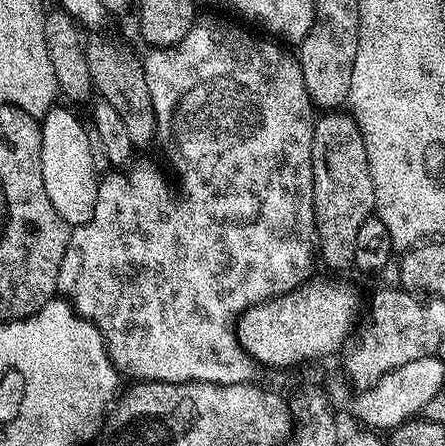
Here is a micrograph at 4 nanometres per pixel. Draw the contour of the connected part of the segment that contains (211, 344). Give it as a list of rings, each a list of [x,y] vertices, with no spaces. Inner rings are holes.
[[[196,17],[195,22],[189,28],[189,32],[177,45],[166,48],[148,49],[146,51],[148,53],[147,59],[143,58],[141,62],[143,67],[143,79],[145,80],[145,84],[149,84],[149,96],[153,100],[157,142],[158,145],[163,145],[163,150],[167,153],[167,158],[171,161],[171,166],[175,169],[176,176],[179,177],[179,190],[183,195],[178,198],[178,196],[171,191],[170,184],[151,166],[135,166],[128,174],[121,174],[125,172],[104,173],[99,184],[97,200],[93,208],[93,216],[85,225],[76,226],[70,231],[67,247],[65,248],[65,256],[61,256],[61,264],[57,272],[57,284],[55,285],[56,291],[70,302],[72,308],[75,309],[81,317],[95,325],[97,332],[103,337],[107,354],[110,356],[112,364],[115,365],[115,369],[122,372],[124,375],[132,374],[133,377],[137,378],[136,380],[142,380],[144,382],[214,382],[220,386],[232,386],[233,384],[241,384],[242,382],[250,383],[252,379],[254,379],[251,377],[254,376],[255,370],[257,371],[257,363],[240,348],[239,341],[235,339],[235,323],[238,322],[239,315],[245,313],[251,306],[267,302],[270,298],[276,298],[290,290],[298,290],[304,282],[308,281],[309,275],[312,273],[312,271],[310,272],[311,246],[313,250],[313,243],[316,241],[316,236],[313,176],[311,175],[311,149],[313,148],[313,128],[315,127],[316,115],[313,113],[309,92],[305,88],[305,76],[301,72],[301,64],[299,63],[298,57],[296,57],[292,51],[291,54],[287,51],[290,49],[284,48],[278,41],[272,40],[270,37],[260,36],[258,33],[252,32],[250,29],[244,28],[234,21],[231,22],[222,22],[219,18]]]

